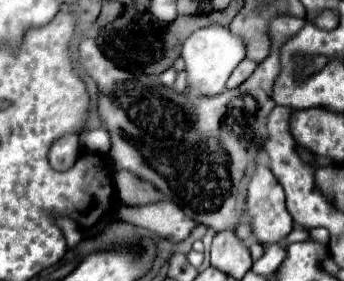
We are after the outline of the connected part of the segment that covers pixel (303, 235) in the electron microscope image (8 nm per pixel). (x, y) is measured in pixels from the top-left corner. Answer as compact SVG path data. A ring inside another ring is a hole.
M296 227L292 232L282 241L281 246L286 248L289 244L294 242L305 241L309 239L309 230L303 230Z

